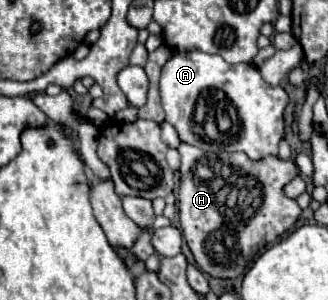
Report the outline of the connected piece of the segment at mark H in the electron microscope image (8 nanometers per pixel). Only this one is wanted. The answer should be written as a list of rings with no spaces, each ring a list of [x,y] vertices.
[[[180,143],[178,153],[180,153],[180,169],[178,169],[180,227],[200,271],[220,279],[234,279],[242,275],[258,253],[264,253],[268,245],[276,243],[298,221],[302,213],[300,205],[294,199],[284,195],[284,185],[298,175],[298,167],[294,159],[284,161],[280,157],[268,155],[264,159],[254,161],[254,159],[248,159],[248,155],[244,155],[242,151],[206,153],[206,151],[200,151],[200,147],[194,147],[188,143]]]

